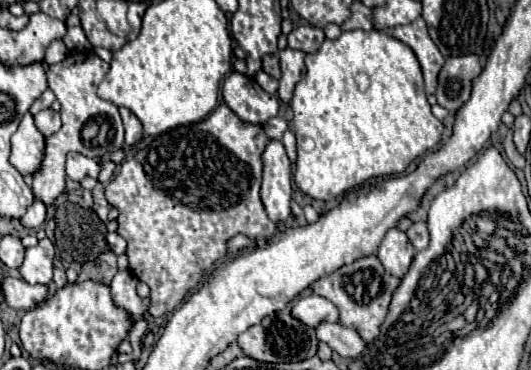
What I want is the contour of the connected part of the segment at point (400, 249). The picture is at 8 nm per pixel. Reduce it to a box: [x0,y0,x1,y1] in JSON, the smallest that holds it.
[377,227,415,277]

